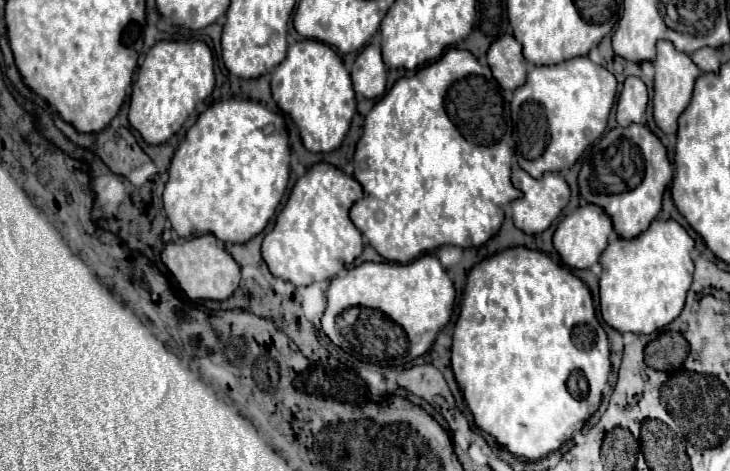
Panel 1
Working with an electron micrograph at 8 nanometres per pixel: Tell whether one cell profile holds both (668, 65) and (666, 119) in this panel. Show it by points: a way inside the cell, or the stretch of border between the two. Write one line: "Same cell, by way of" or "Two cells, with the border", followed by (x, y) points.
Same cell, by way of (665, 71), (659, 105)

